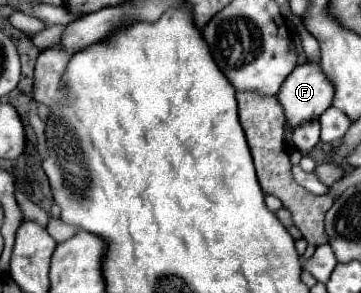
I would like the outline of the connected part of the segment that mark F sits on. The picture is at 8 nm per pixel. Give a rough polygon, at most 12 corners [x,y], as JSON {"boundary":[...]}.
{"boundary":[[319,62],[295,66],[277,94],[287,126],[319,118],[335,88]]}

